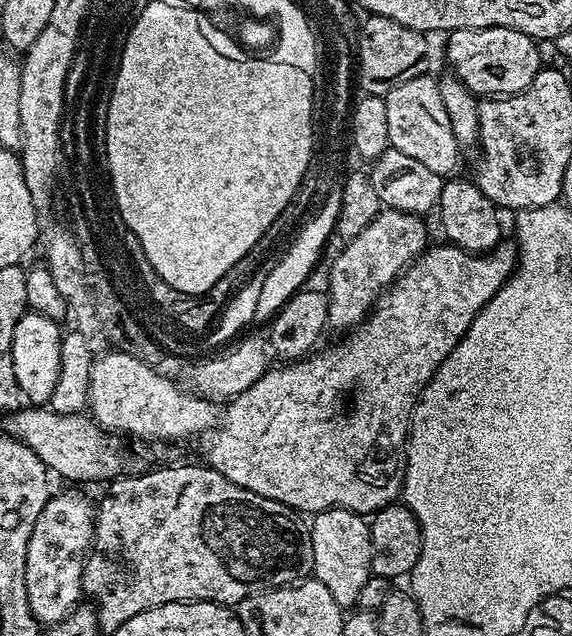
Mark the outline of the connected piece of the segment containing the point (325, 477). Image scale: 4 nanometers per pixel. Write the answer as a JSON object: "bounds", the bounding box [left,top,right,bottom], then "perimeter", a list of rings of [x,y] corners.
{"bounds":[204,241,518,517],"perimeter":[[[507,241],[501,242],[495,250],[487,253],[473,253],[455,245],[445,246],[429,246],[423,255],[418,256],[393,281],[392,286],[376,300],[375,307],[369,311],[367,317],[341,338],[344,339],[341,343],[336,343],[333,347],[321,346],[303,359],[289,362],[287,365],[280,365],[284,367],[273,366],[258,381],[254,381],[254,385],[250,385],[250,389],[246,389],[240,395],[235,396],[225,406],[229,406],[225,411],[223,408],[222,418],[219,420],[218,426],[207,436],[207,439],[209,438],[208,444],[204,447],[204,455],[208,458],[205,459],[207,466],[212,467],[218,473],[222,473],[222,477],[234,481],[234,485],[242,485],[242,489],[250,489],[264,499],[273,499],[279,503],[285,503],[287,507],[292,508],[297,513],[305,513],[304,511],[315,513],[328,511],[331,507],[345,507],[347,511],[354,511],[358,515],[368,517],[381,511],[388,504],[397,502],[404,489],[408,429],[412,411],[416,408],[416,400],[424,392],[426,384],[434,377],[438,365],[442,365],[442,361],[446,361],[446,357],[454,349],[454,345],[458,345],[458,341],[462,341],[466,329],[470,329],[476,314],[491,301],[494,293],[498,293],[498,289],[502,289],[504,282],[514,274],[514,268],[518,263],[517,248],[513,244],[511,247]]]}

